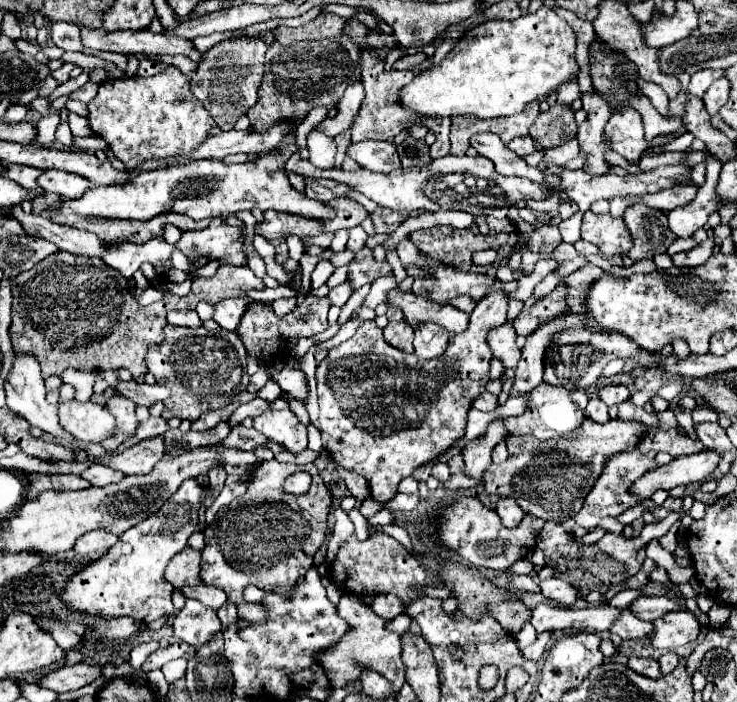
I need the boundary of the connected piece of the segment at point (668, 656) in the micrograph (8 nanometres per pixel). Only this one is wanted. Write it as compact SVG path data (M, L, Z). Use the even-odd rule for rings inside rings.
M665 653L665 655L659 657L659 665L661 665L663 675L667 675L667 673L671 673L679 665L679 655L677 653Z

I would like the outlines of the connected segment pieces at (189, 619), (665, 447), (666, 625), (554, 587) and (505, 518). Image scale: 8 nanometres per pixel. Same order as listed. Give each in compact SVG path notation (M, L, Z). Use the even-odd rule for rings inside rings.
M187 599L185 607L173 619L173 629L175 637L181 641L193 647L201 647L213 637L213 633L221 631L221 621L215 609L195 599Z
M673 411L657 413L657 419L659 419L659 427L649 429L649 435L645 435L645 443L641 443L639 447L641 453L665 451L673 457L681 457L681 455L693 455L705 451L705 445L693 441L689 435L679 431L679 423Z
M689 611L667 613L663 619L655 621L655 627L657 635L651 635L651 645L659 651L673 651L689 645L701 633L701 625Z
M551 577L551 579L541 581L539 585L541 585L541 593L547 599L559 601L563 605L573 605L575 603L575 589L567 581L563 581L559 577Z
M509 497L499 499L499 501L495 503L495 511L497 511L497 515L501 517L501 521L503 521L505 527L517 527L517 525L521 523L523 515L525 515L525 513L521 511L521 507L519 507L513 499L509 499Z

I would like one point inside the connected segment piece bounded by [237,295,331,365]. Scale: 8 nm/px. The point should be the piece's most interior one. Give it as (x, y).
(266, 337)

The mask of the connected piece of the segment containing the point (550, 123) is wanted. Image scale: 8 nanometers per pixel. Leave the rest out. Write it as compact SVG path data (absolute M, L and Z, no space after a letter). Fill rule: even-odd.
M551 105L549 111L539 113L539 117L533 121L529 135L539 141L545 149L557 147L577 135L577 123L573 117L573 109L569 105Z

